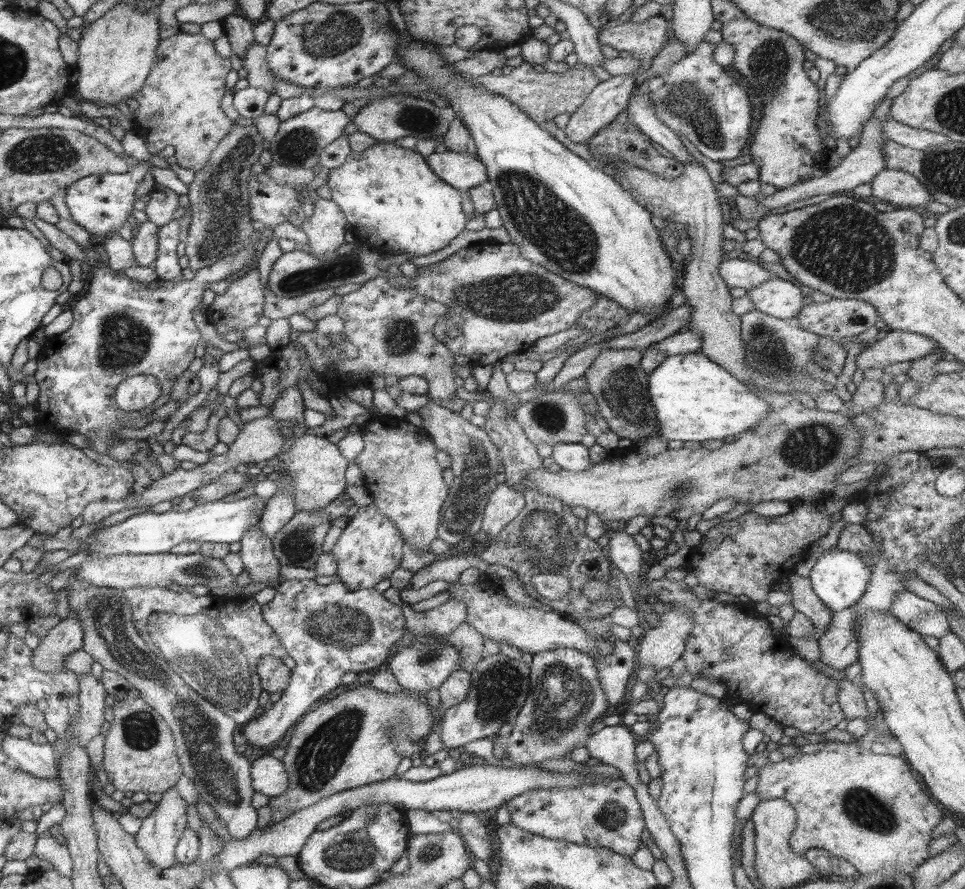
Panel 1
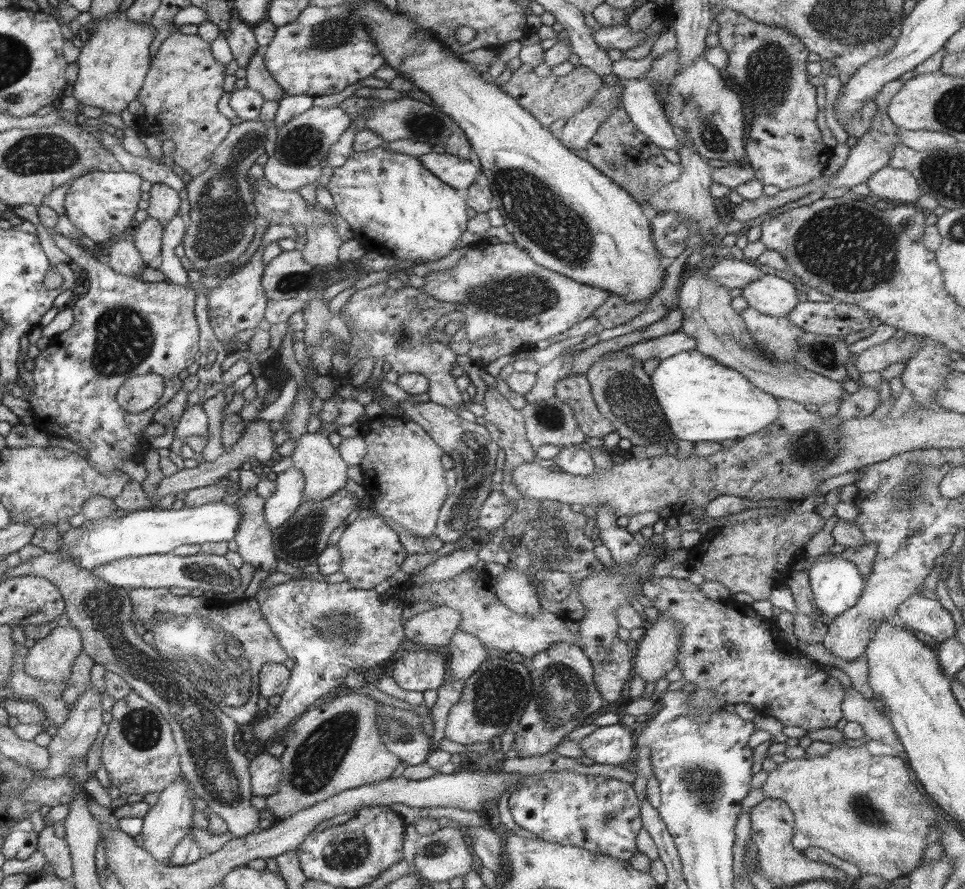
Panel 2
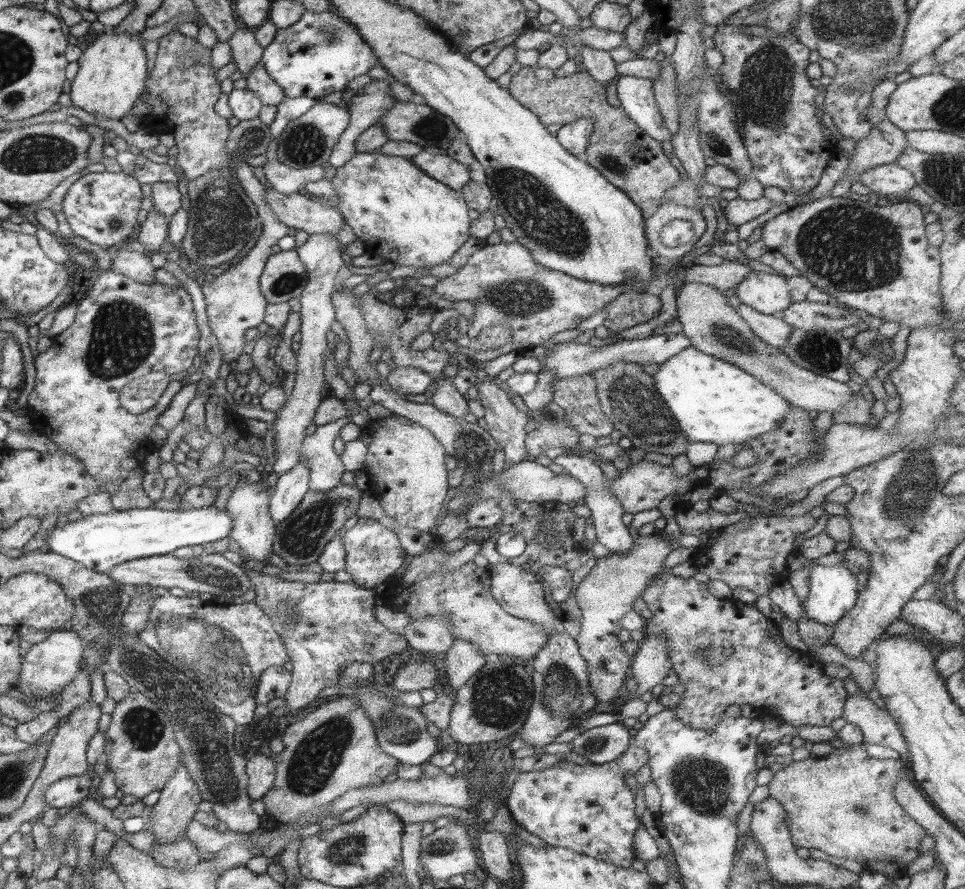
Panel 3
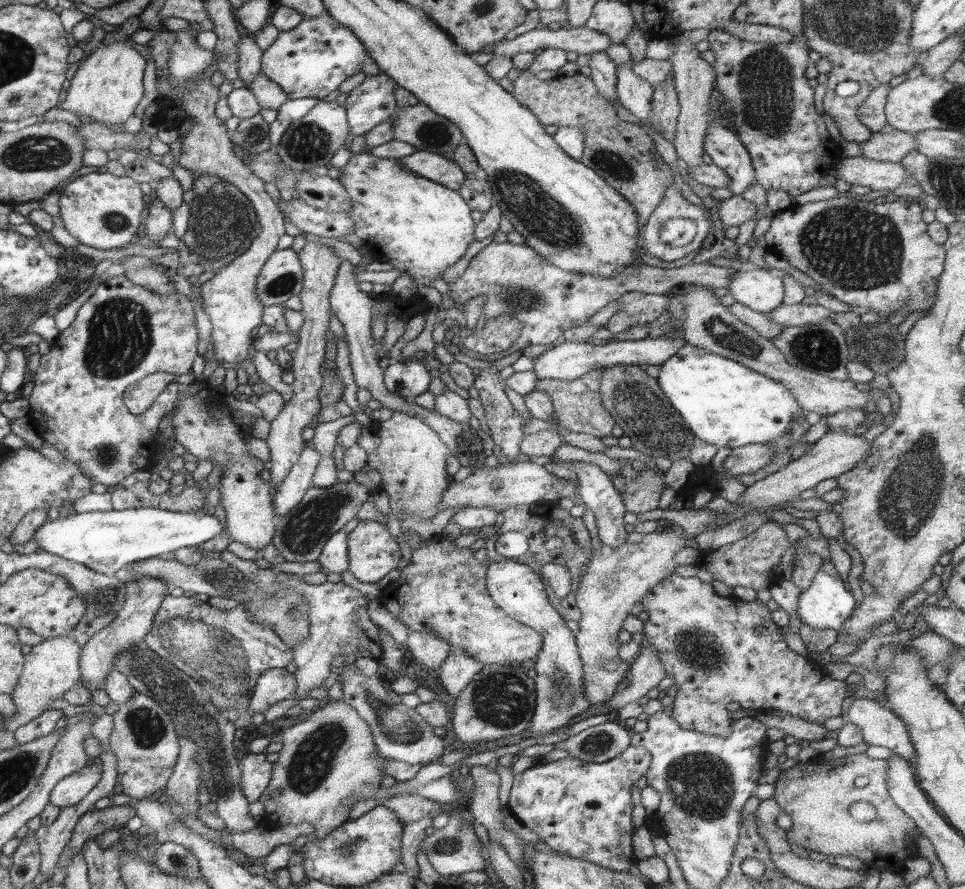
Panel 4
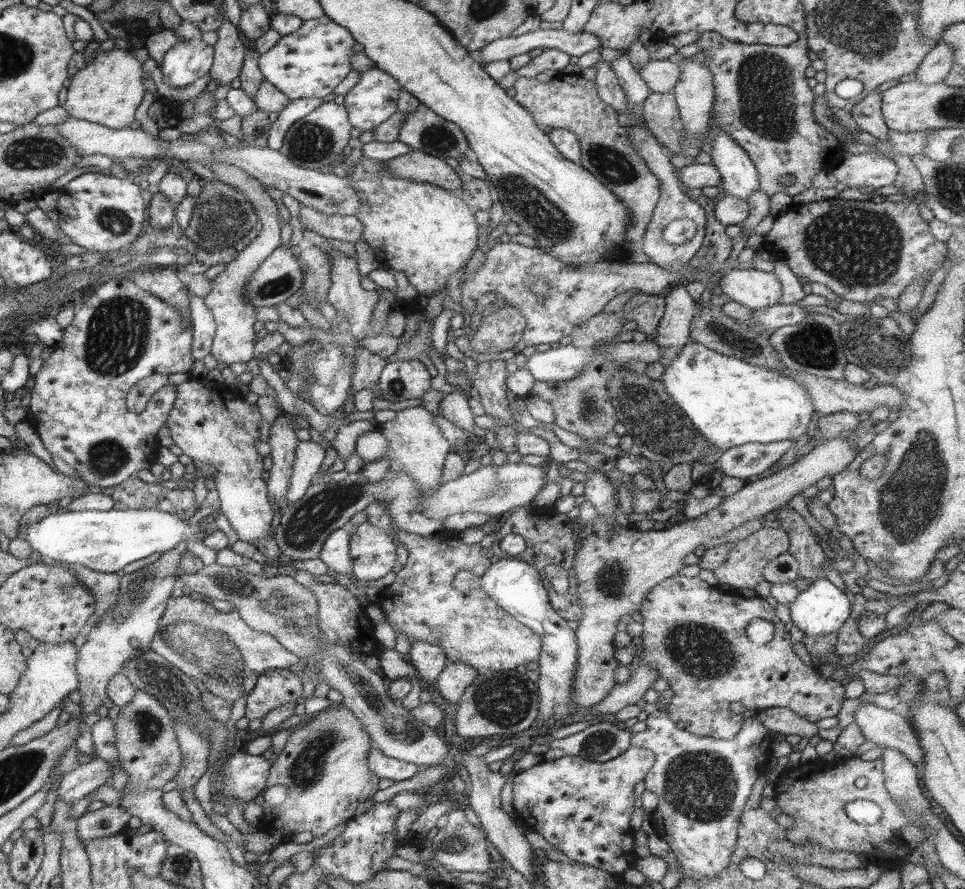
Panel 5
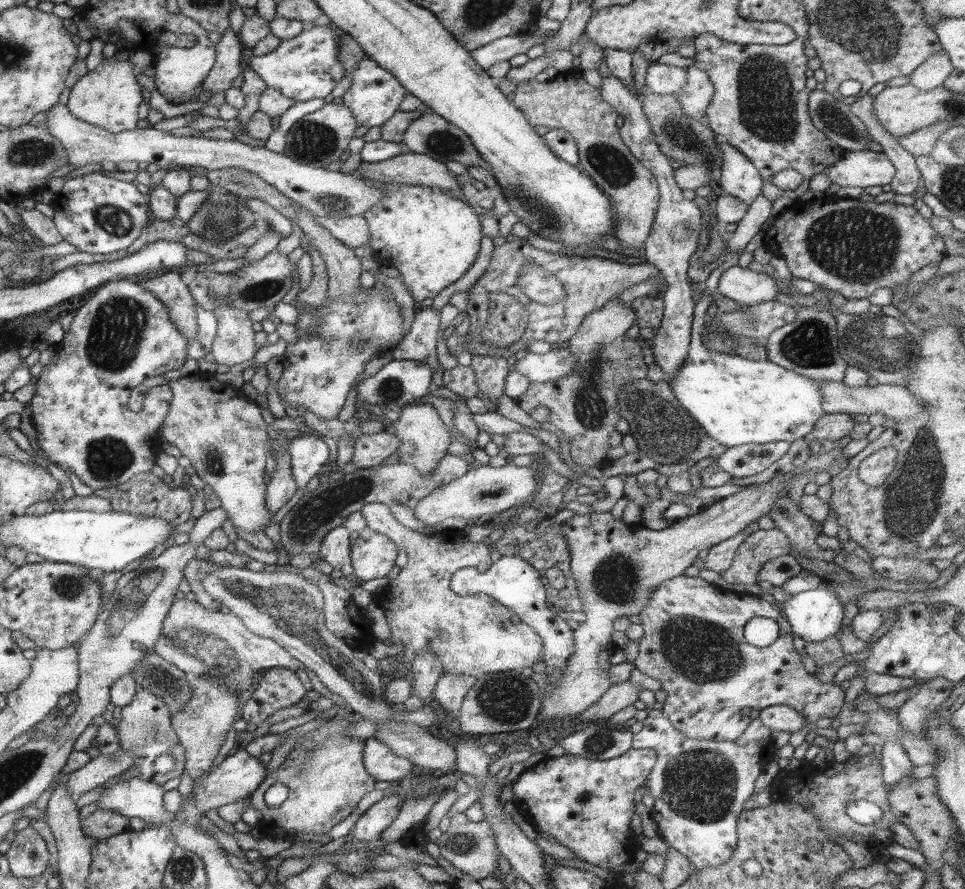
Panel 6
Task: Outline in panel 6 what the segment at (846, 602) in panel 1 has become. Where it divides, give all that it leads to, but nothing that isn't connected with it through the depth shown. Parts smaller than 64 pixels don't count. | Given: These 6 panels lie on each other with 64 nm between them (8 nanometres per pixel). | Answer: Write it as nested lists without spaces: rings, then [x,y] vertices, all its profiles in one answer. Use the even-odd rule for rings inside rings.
[[[821,580],[817,588],[785,600],[783,616],[793,634],[801,636],[805,642],[821,642],[839,632],[843,608],[837,594],[829,588],[829,582]]]

